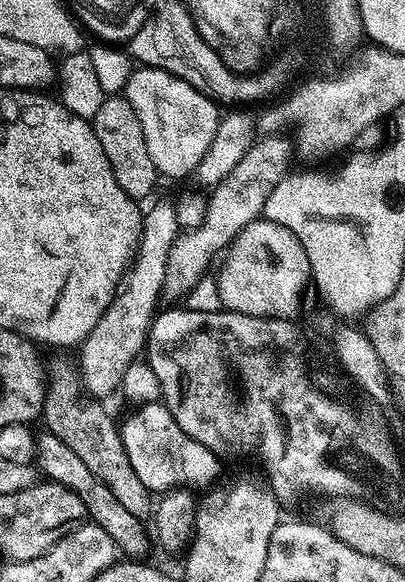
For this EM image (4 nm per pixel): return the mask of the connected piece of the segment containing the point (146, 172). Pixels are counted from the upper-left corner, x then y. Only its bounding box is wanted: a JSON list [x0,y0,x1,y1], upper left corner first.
[91,96,159,200]

